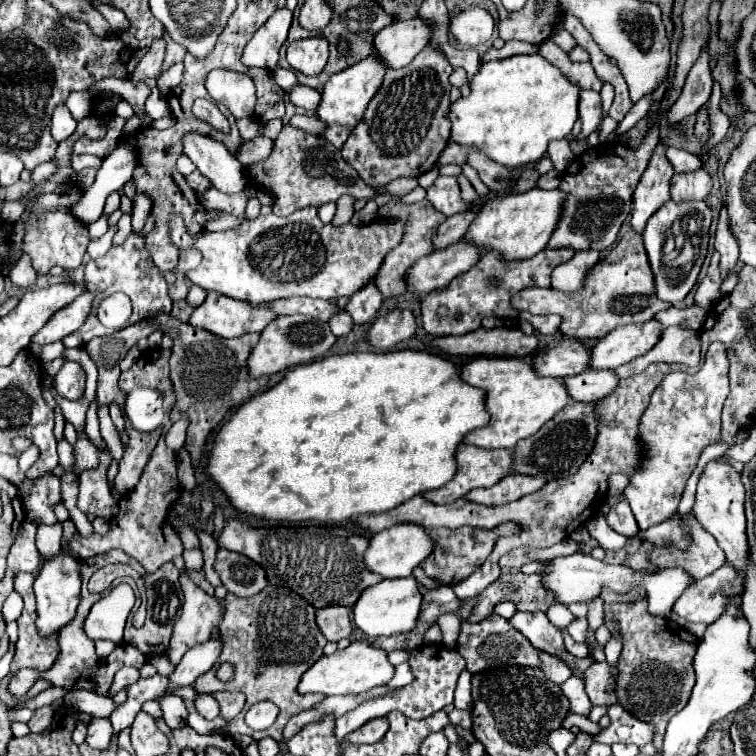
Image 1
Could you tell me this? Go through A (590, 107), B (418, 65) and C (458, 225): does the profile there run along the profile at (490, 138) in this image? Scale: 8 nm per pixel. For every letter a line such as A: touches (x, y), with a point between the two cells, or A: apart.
A: touches (578, 104)
B: touches (449, 121)
C: apart

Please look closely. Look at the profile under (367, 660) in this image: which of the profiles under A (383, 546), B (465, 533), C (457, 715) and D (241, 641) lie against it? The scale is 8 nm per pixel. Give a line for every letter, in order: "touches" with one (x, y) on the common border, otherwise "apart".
A: apart
B: apart
C: apart
D: touches (300, 679)

